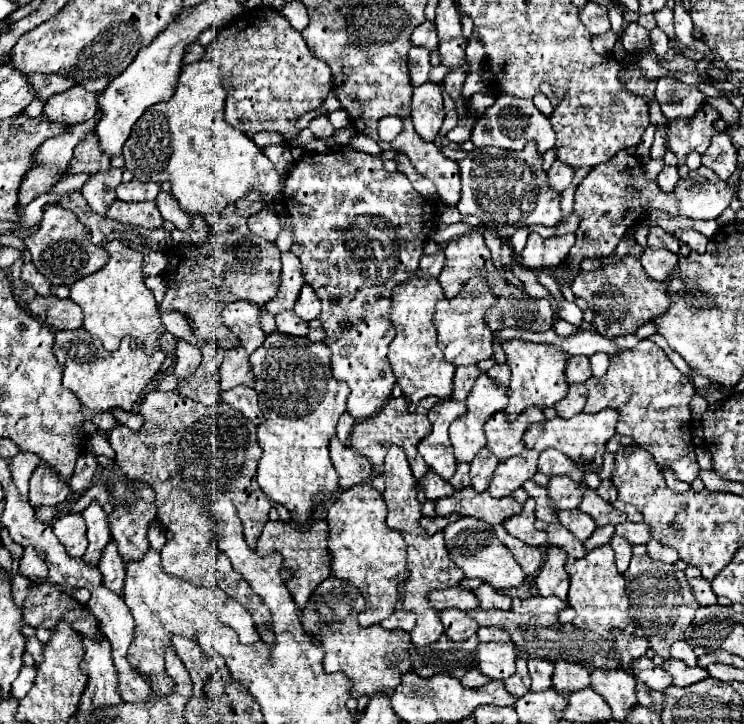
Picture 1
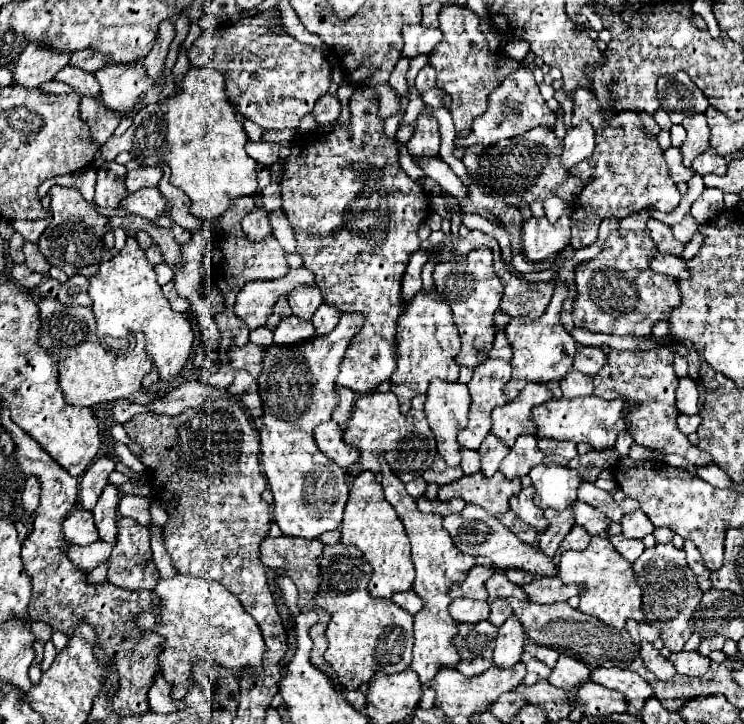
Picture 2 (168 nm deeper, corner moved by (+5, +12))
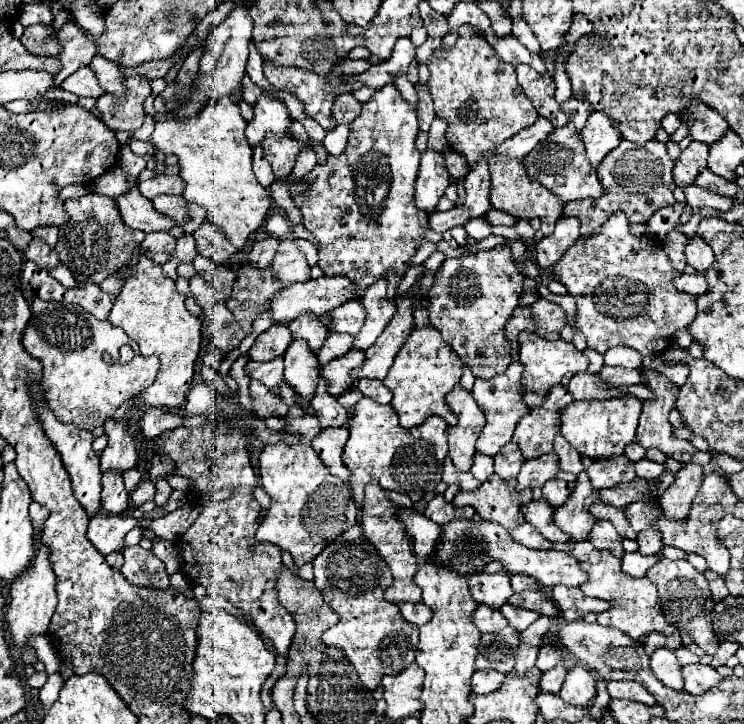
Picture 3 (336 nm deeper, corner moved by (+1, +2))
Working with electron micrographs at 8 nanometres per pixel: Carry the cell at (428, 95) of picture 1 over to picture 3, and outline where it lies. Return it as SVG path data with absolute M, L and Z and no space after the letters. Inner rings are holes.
M429 148L421 152L419 174L415 180L415 204L419 206L419 210L433 212L435 204L443 196L449 182L451 182L451 176L445 168L445 156Z

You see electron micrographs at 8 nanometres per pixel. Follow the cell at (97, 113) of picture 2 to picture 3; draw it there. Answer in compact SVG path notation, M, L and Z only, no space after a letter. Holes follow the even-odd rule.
M129 78L125 82L129 88L129 94L125 98L103 94L99 96L95 110L101 114L101 120L109 126L109 130L133 134L143 124L143 102L151 94L151 86L143 78Z

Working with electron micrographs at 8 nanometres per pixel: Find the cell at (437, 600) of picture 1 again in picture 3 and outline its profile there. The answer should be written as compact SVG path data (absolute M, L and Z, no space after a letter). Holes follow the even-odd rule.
M497 572L497 574L471 574L469 576L469 590L477 604L485 604L491 608L499 608L507 602L507 598L513 594L513 588L509 584L509 574Z

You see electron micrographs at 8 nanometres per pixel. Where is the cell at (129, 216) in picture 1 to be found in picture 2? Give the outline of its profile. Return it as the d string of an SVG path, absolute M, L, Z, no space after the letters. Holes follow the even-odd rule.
M143 188L139 192L133 192L129 194L123 202L121 202L121 208L127 212L127 214L137 214L137 216L143 216L159 226L165 226L165 228L173 228L175 222L171 218L171 206L167 204L167 200L163 198L163 194L157 190L157 188Z

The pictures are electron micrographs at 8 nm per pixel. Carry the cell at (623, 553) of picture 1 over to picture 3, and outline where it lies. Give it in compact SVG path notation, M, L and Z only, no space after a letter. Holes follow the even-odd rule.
M625 552L625 556L621 558L621 566L623 572L633 576L633 578L641 578L645 576L645 572L657 562L657 556L643 556L639 552Z

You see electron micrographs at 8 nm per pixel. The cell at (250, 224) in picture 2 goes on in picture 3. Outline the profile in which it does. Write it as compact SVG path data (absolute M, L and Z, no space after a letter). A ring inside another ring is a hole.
M273 236L255 242L249 252L249 262L255 262L257 268L267 268L273 260L273 254L277 252L277 246L279 246L279 240Z

